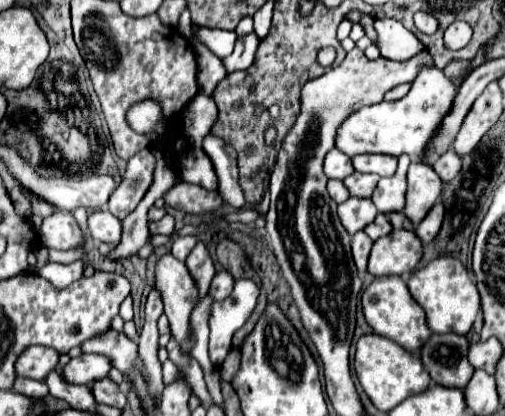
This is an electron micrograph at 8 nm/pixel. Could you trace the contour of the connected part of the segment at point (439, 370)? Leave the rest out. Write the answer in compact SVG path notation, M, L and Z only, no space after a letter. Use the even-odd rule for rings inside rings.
M432 334L420 348L420 360L434 384L464 388L474 368L468 362L468 340L460 334Z

